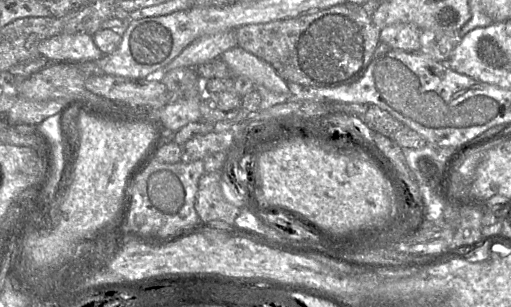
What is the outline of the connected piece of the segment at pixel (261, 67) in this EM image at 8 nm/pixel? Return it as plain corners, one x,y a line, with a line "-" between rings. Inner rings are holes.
230,48
221,55
221,58
230,67
234,76
245,76
252,80
255,86
263,86
278,94
288,93
287,82
274,67
243,48

